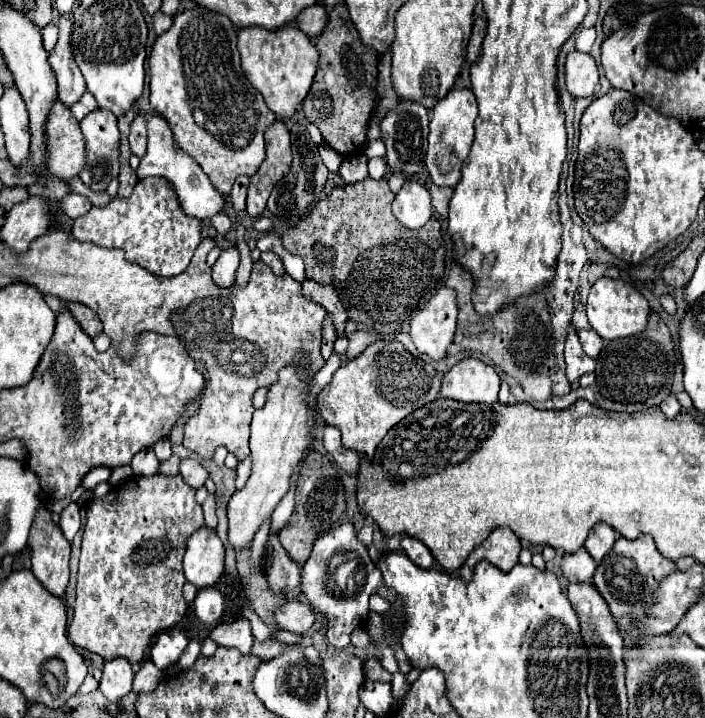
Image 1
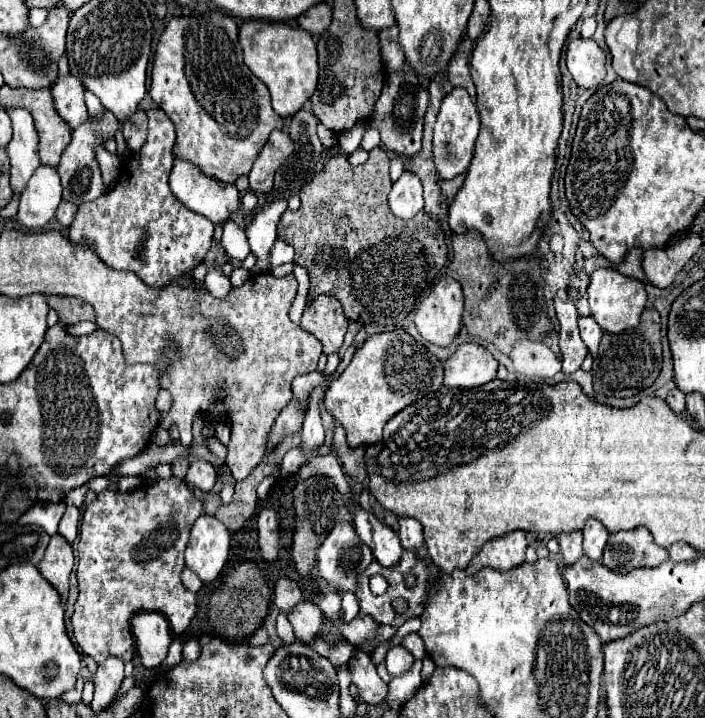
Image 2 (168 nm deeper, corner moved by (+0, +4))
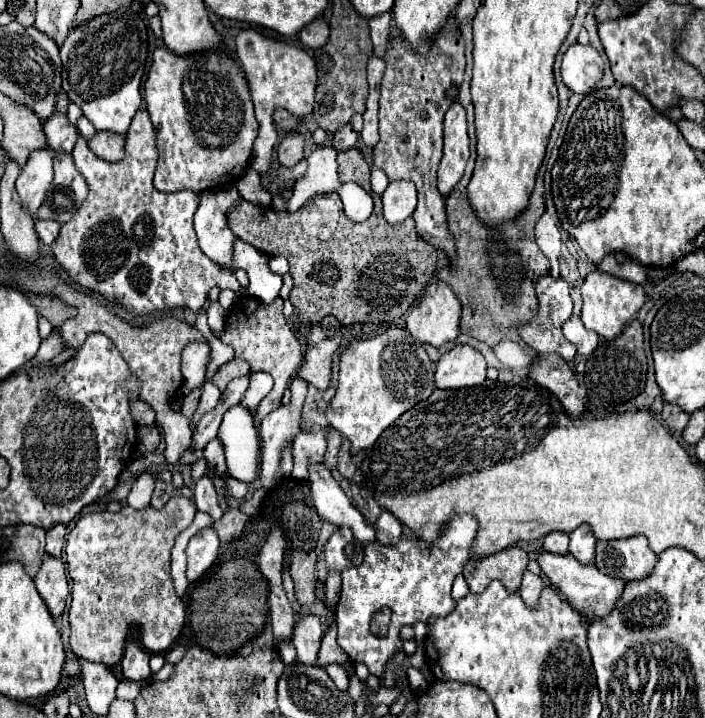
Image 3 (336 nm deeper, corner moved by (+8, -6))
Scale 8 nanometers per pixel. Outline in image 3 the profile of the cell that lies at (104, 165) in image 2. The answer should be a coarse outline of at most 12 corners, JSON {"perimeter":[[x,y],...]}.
{"perimeter":[[65,113],[43,123],[53,151],[73,151],[79,131]]}

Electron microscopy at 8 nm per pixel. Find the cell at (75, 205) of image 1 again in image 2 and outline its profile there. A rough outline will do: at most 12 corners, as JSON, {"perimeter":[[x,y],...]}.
{"perimeter":[[61,201],[55,219],[69,227],[77,205]]}

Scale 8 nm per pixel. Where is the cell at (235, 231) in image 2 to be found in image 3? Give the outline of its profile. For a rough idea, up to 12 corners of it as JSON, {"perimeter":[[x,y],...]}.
{"perimeter":[[235,239],[235,269],[249,273],[249,295],[271,303],[283,283],[263,255]]}

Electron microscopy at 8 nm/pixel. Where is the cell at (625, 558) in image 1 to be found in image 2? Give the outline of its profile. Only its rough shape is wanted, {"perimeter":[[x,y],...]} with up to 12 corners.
{"perimeter":[[647,527],[609,535],[609,569],[657,567],[669,551]]}

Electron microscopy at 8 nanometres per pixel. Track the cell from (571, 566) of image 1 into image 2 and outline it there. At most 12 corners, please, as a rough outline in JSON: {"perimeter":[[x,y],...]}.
{"perimeter":[[581,531],[561,533],[559,547],[565,563],[583,555]]}

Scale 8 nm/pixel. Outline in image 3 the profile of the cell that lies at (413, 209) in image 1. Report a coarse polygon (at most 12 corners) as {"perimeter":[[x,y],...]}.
{"perimeter":[[393,181],[383,193],[383,215],[395,225],[417,207],[411,181]]}

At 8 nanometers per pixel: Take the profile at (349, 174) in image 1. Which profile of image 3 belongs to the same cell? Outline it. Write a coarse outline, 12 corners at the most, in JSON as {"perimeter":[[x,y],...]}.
{"perimeter":[[351,125],[339,127],[333,133],[337,151],[353,149],[359,135]]}

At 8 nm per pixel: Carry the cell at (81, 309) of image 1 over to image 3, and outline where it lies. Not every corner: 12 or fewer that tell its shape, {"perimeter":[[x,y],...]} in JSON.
{"perimeter":[[29,297],[53,327],[77,315],[75,307],[53,297]]}

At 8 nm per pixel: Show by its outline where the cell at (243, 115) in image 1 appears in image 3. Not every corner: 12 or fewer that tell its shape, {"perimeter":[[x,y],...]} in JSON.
{"perimeter":[[225,47],[155,49],[157,191],[249,167],[259,125]]}

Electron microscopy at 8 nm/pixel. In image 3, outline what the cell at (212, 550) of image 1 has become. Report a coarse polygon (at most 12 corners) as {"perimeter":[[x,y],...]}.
{"perimeter":[[213,527],[187,545],[187,579],[197,581],[219,555]]}

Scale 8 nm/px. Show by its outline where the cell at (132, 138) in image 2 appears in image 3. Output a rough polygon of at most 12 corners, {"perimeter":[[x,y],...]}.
{"perimeter":[[99,131],[89,143],[105,161],[125,155],[125,137]]}

